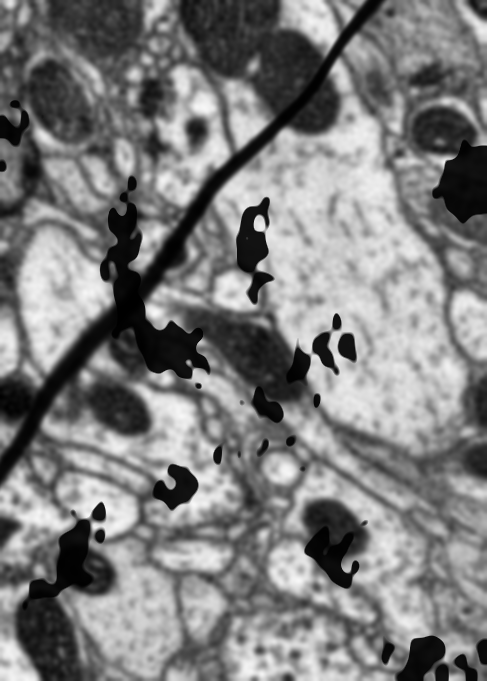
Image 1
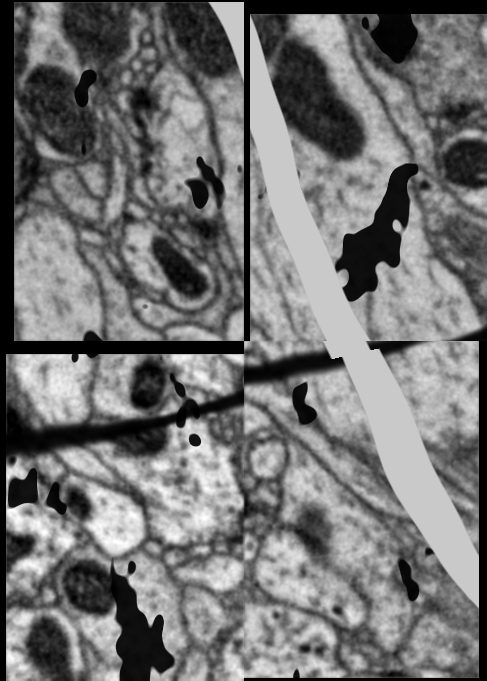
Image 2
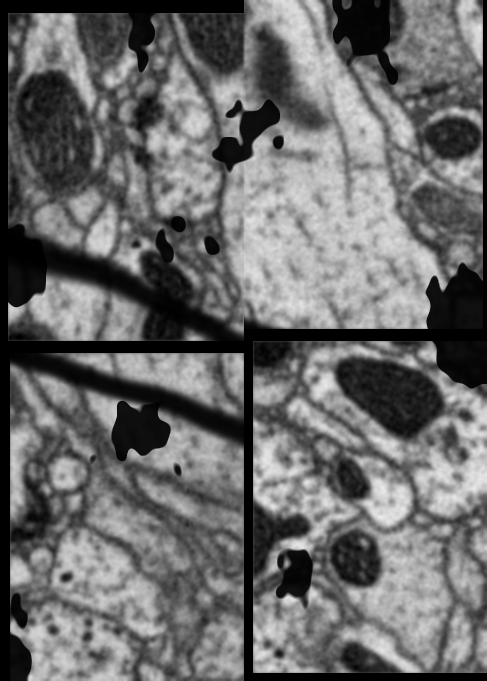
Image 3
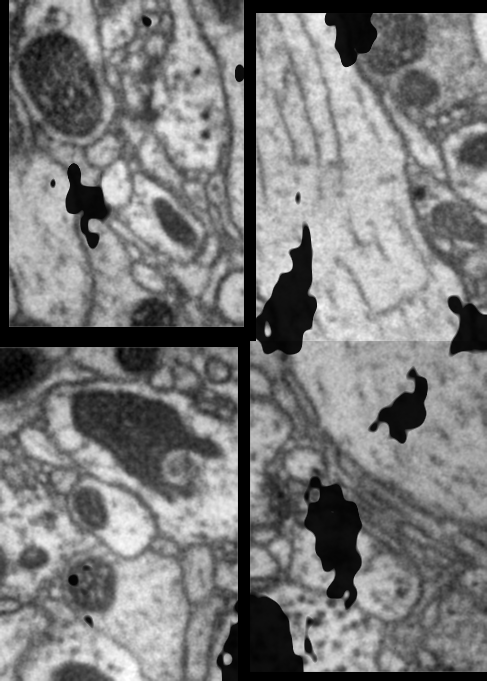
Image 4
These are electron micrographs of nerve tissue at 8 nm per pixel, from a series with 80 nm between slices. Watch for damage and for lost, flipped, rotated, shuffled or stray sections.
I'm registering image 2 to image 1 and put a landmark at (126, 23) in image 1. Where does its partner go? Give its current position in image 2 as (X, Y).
(118, 33)

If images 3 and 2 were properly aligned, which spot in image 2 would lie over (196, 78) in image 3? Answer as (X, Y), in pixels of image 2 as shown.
(189, 68)

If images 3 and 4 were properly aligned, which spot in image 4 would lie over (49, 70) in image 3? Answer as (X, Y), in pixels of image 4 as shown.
(54, 32)

